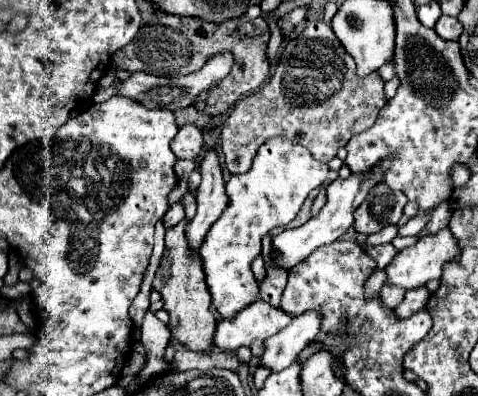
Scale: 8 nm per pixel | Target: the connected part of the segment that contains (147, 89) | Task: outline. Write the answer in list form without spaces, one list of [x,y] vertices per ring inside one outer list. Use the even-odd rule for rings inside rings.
[[[218,53],[218,55],[212,55],[204,67],[196,73],[188,73],[184,77],[176,77],[176,79],[170,79],[170,77],[156,77],[156,75],[150,75],[150,73],[132,73],[128,81],[122,83],[122,89],[118,91],[120,95],[124,97],[132,97],[134,101],[142,103],[144,107],[148,109],[168,109],[168,111],[176,111],[176,109],[182,109],[182,107],[190,107],[196,103],[196,97],[200,93],[206,93],[208,89],[212,89],[212,85],[216,85],[216,81],[220,81],[222,77],[226,77],[230,73],[234,65],[234,57],[232,53]]]

